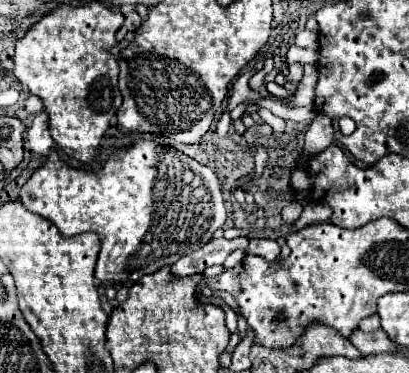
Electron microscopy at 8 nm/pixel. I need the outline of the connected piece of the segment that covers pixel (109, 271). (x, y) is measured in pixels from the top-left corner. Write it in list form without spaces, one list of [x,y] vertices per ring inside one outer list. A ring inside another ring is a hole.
[[[137,141],[129,149],[119,149],[109,161],[97,171],[79,171],[65,165],[57,151],[53,149],[43,167],[39,167],[33,177],[21,187],[21,203],[51,223],[65,235],[79,235],[93,231],[101,239],[101,251],[95,267],[95,277],[99,281],[111,281],[121,285],[133,285],[143,275],[155,273],[161,267],[173,265],[183,255],[189,255],[209,243],[217,229],[223,227],[227,211],[221,197],[221,185],[213,169],[197,163],[173,147],[163,147],[155,141]],[[121,245],[121,253],[113,259],[113,247]]]

